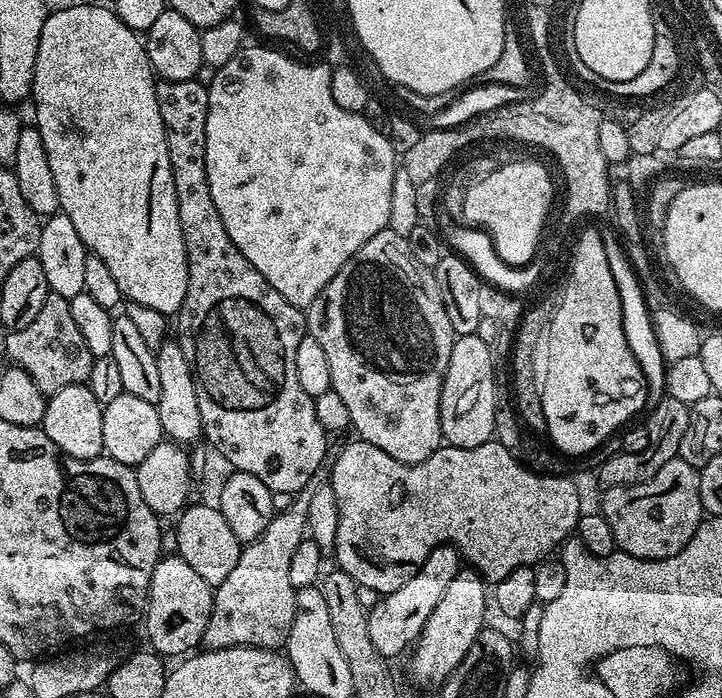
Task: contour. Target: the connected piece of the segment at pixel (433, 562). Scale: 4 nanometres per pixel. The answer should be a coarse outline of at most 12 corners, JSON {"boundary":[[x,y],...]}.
{"boundary":[[437,544],[398,590],[367,609],[384,657],[409,651],[462,567]]}

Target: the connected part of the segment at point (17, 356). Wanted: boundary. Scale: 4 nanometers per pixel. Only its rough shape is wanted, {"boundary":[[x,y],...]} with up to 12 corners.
{"boundary":[[50,294],[30,326],[4,348],[46,394],[82,384],[93,356],[70,314]]}

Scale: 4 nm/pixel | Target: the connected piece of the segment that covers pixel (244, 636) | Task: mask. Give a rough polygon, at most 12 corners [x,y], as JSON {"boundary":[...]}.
{"boundary":[[322,458],[215,587],[207,651],[278,650],[296,609],[290,558],[306,538]]}

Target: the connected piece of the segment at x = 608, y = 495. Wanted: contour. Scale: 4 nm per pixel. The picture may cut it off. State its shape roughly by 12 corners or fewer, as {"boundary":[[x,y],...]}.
{"boundary":[[679,458],[598,508],[617,549],[681,552],[706,516],[700,473]]}

